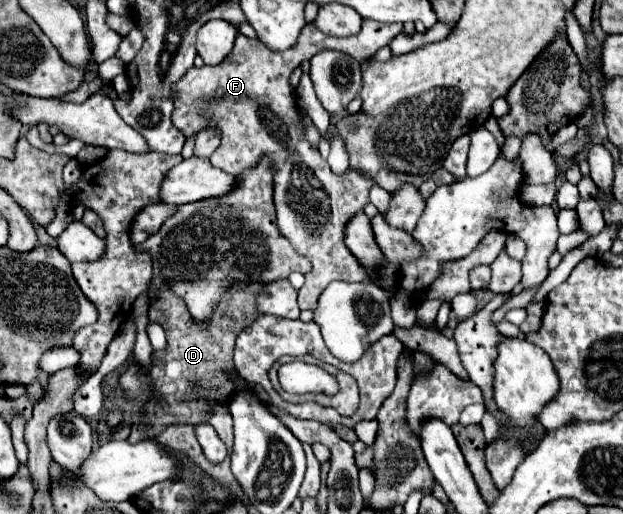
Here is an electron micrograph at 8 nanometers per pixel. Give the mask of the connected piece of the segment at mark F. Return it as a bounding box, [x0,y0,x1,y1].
[172,19,402,311]

